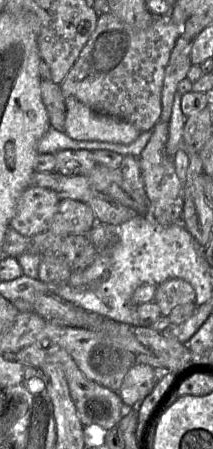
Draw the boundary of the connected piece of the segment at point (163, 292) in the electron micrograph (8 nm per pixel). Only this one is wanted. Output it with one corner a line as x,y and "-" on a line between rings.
171,278
156,286
154,302
160,313
168,316
174,307
195,302
195,291
187,281

